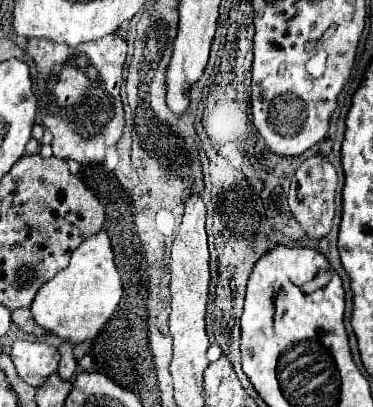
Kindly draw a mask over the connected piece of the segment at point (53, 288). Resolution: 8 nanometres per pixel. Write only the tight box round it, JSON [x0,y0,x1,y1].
[31,232,123,344]

